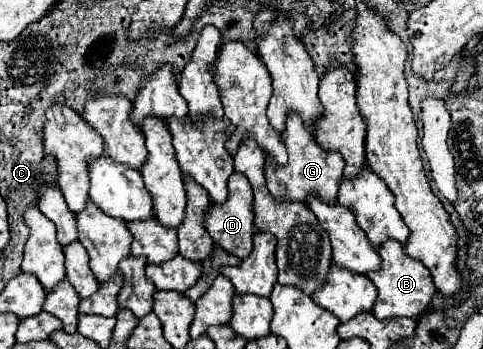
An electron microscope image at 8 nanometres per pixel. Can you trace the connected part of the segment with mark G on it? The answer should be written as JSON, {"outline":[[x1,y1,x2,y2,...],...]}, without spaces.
{"outline":[[289,111,285,125,287,125,285,145,287,145,287,155,289,155,287,165,273,167,273,157,265,155,265,175,267,175,267,187,269,187,271,195,281,201,297,199,297,201,305,203,305,199,311,193,317,193,325,203,335,203,339,181,343,177,343,167,345,167,341,153,321,149,313,137,311,129,301,121,301,117,297,113]]}

